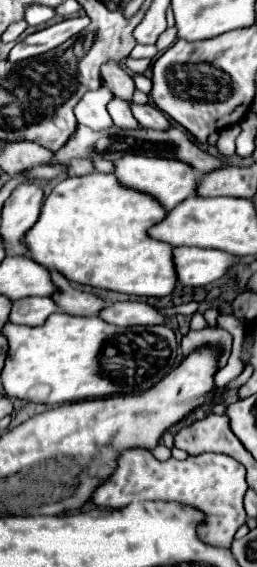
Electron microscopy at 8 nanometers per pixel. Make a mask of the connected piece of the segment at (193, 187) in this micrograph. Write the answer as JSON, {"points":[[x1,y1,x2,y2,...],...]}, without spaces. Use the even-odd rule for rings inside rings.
{"points":[[126,154,126,158,118,158,114,164,116,164,114,174,124,186,132,186,134,190,148,192,162,206,166,206,166,210,178,206,178,202,194,196,198,190,200,174,186,162,178,162,170,158,146,158,138,154]]}

